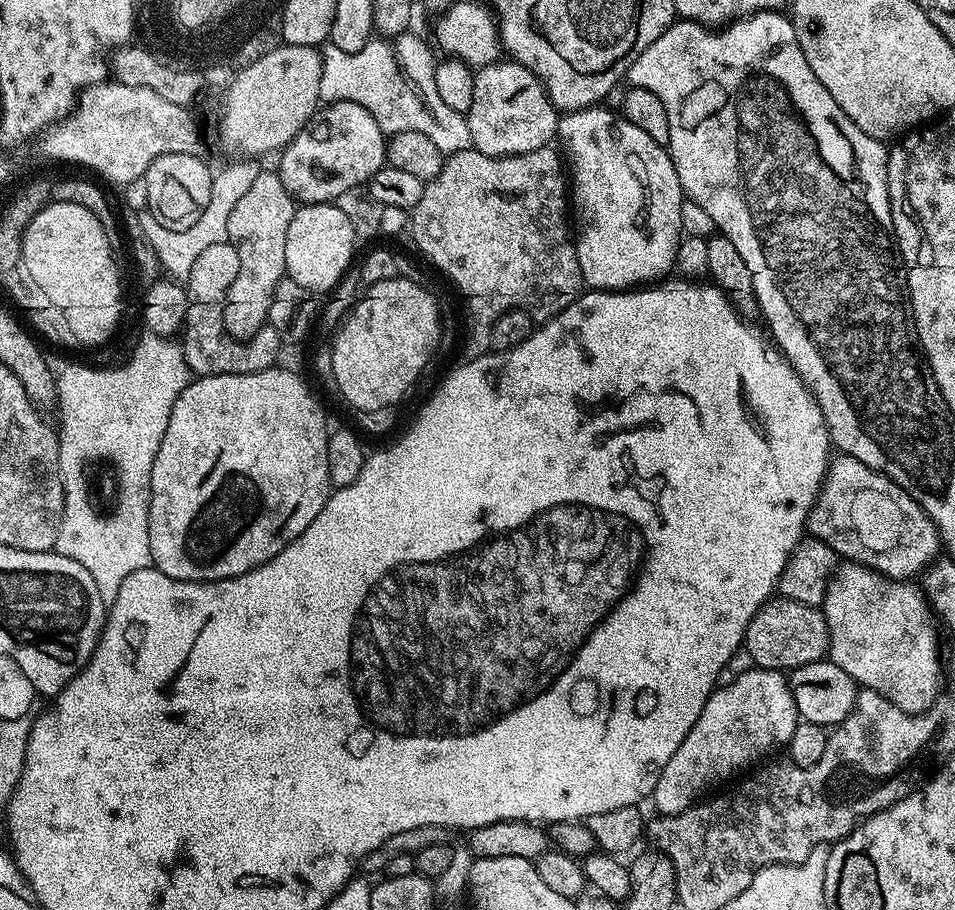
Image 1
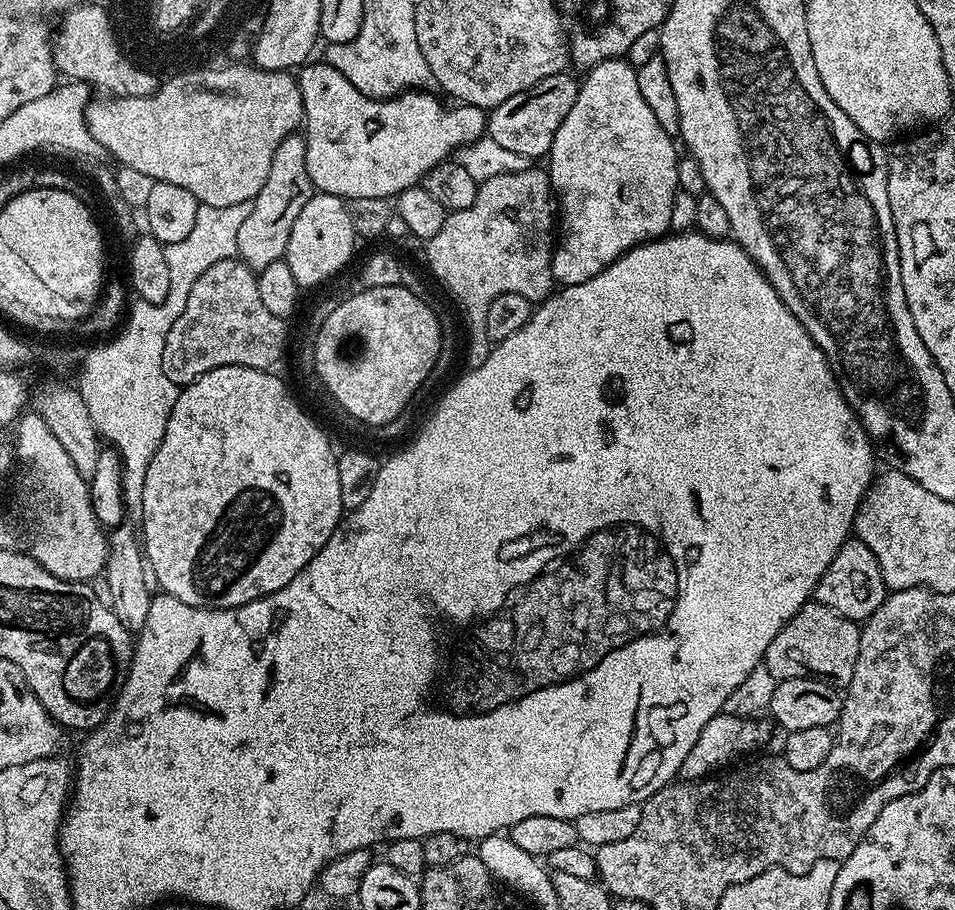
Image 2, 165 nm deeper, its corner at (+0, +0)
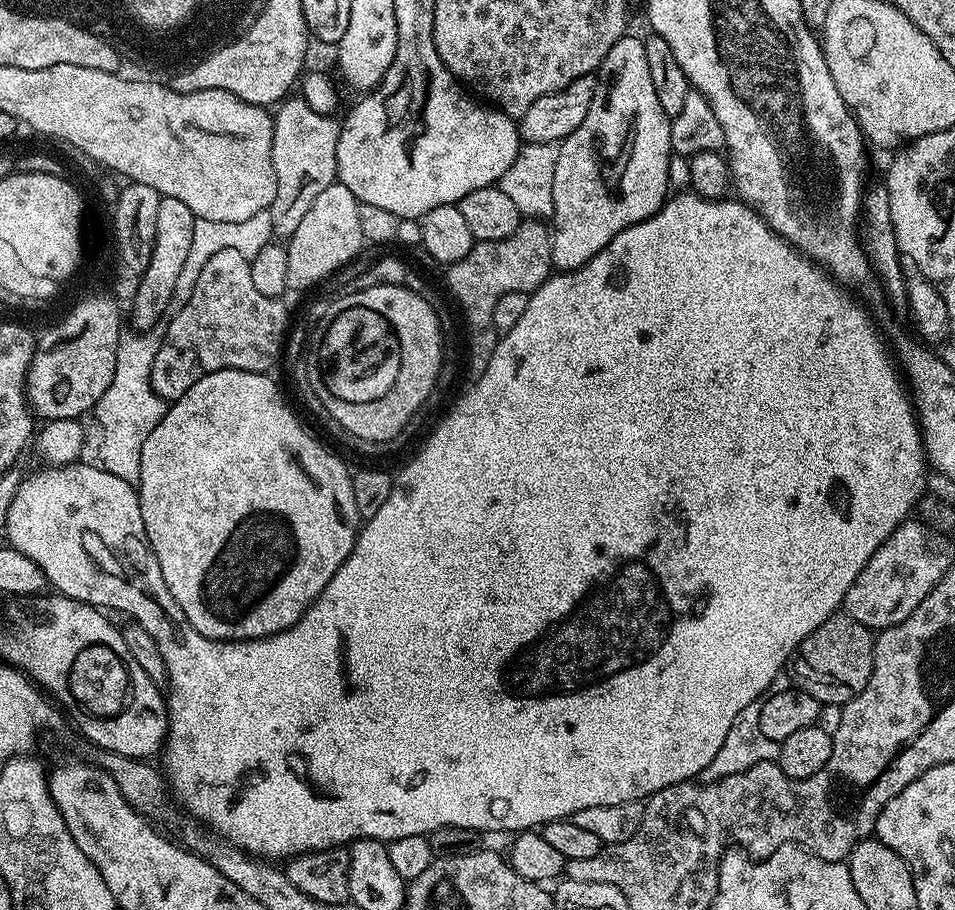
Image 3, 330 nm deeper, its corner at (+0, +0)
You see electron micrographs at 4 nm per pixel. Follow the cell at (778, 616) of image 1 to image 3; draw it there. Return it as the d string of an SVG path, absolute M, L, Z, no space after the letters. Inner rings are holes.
M837 614L826 618L814 634L801 642L790 664L790 675L795 687L817 699L821 706L826 704L849 704L870 682L872 663L874 662L873 629L854 622L846 614ZM792 668L792 669L791 669Z

